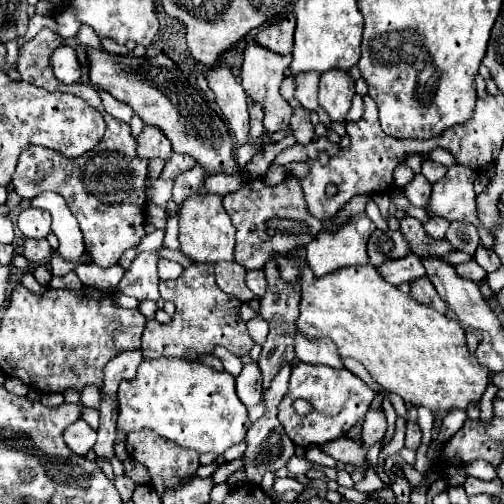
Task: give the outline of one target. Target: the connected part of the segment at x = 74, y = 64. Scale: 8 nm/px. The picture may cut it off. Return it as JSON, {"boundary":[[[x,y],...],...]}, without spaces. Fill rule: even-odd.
{"boundary":[[[70,46],[57,48],[51,56],[51,67],[58,81],[76,83],[82,75],[75,51]]]}

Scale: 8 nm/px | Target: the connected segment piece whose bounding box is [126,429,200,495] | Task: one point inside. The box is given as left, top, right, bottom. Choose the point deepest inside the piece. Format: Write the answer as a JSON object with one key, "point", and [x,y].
{"point":[169,465]}

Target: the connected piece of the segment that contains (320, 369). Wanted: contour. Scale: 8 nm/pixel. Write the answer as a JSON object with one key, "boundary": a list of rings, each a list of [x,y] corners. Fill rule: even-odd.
{"boundary":[[[296,363],[292,369],[288,393],[278,405],[278,419],[288,433],[288,437],[296,443],[306,447],[308,443],[324,445],[330,441],[340,439],[346,429],[350,429],[355,423],[363,419],[374,399],[374,391],[354,373],[348,369],[332,369],[324,365],[308,365],[308,363]],[[294,399],[308,399],[314,407],[314,411],[306,417],[298,417],[292,409]]]}

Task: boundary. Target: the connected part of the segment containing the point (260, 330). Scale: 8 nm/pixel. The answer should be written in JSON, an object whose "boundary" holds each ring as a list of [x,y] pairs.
{"boundary":[[[256,315],[254,319],[250,319],[246,323],[246,327],[248,327],[248,333],[252,333],[252,339],[256,341],[256,344],[262,345],[266,341],[268,323],[264,319],[260,319],[260,315]]]}

